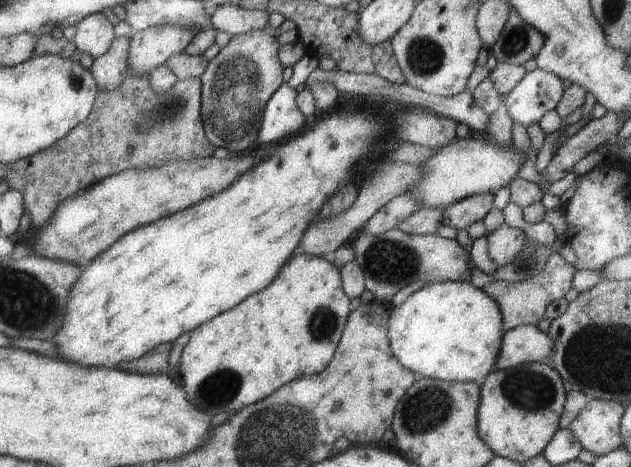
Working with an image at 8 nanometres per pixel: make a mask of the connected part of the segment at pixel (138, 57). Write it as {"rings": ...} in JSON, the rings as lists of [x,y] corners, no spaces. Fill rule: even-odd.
{"rings":[[[177,24],[149,26],[130,38],[128,66],[137,76],[149,76],[151,70],[167,63],[167,58],[181,53],[191,43],[195,32]]]}

